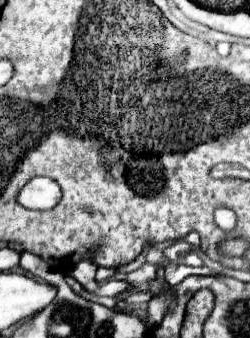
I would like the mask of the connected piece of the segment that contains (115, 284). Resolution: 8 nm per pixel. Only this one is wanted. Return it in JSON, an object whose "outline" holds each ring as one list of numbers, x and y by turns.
{"outline":[[110,280,104,285,97,288,96,293,102,296,115,297,128,289,128,284,125,281]]}

